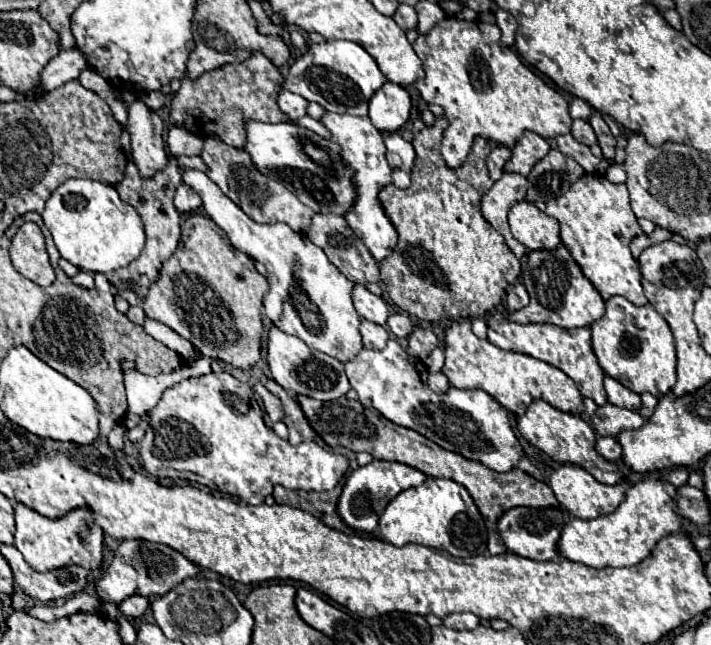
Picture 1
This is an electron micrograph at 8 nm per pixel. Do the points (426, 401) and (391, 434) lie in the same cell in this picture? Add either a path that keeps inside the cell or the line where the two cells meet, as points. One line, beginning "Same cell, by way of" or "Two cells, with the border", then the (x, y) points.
Two cells, with the border (357, 400), (360, 400), (360, 403), (365, 408), (373, 407), (395, 425), (416, 429), (420, 435), (431, 439), (442, 449), (453, 452)

